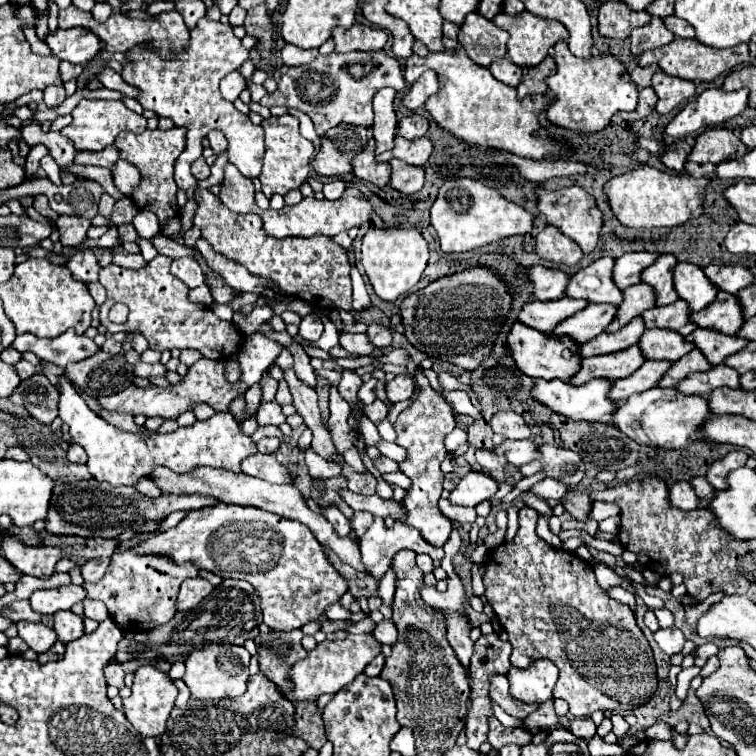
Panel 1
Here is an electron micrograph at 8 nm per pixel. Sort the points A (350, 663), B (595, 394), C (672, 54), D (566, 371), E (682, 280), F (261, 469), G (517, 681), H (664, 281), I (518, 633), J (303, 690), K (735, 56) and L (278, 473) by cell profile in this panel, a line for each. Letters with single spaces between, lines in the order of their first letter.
A J
B
C K
D
E
F L
G
H
I

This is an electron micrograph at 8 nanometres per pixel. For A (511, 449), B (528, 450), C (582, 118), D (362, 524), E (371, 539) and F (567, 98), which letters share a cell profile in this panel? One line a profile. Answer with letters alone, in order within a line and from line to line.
A B
C F
D
E

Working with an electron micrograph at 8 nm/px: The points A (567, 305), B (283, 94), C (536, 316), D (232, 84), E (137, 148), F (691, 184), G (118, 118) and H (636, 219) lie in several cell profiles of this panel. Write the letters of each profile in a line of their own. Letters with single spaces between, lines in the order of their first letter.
A C
B
D
E
F H
G

